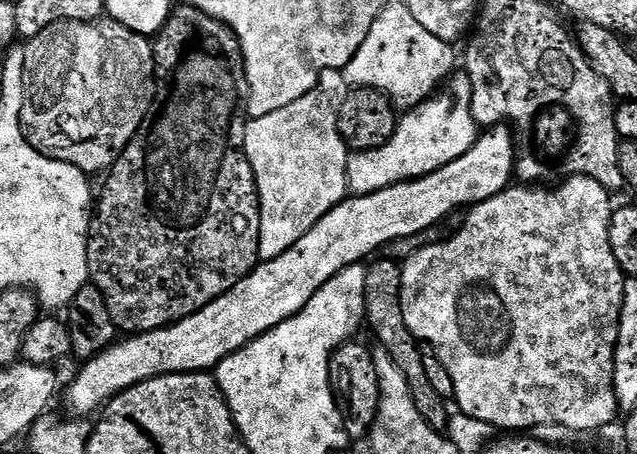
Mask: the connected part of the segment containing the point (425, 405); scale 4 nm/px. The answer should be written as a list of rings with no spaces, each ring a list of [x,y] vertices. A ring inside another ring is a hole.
[[[386,258],[376,259],[367,264],[367,277],[365,278],[365,313],[366,327],[371,327],[373,335],[379,339],[378,347],[393,358],[397,370],[405,374],[405,382],[409,382],[411,397],[415,399],[417,414],[433,426],[433,430],[446,433],[447,429],[447,404],[444,397],[433,390],[429,383],[429,378],[425,374],[425,365],[421,363],[420,341],[416,340],[415,335],[405,326],[405,314],[401,310],[401,286],[403,285],[403,269],[394,260]],[[379,260],[379,261],[378,261]],[[375,263],[376,264],[373,264]]]

